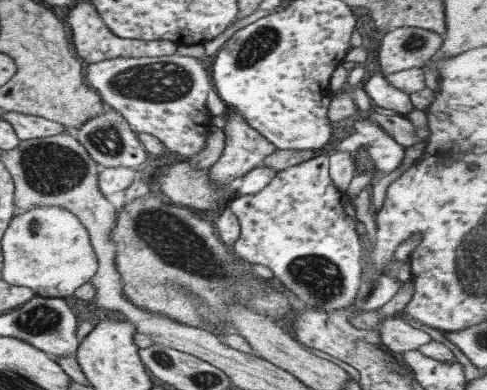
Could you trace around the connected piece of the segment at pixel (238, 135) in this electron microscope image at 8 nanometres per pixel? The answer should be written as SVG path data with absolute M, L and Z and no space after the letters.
M228 108L225 117L227 118L227 124L222 128L226 136L225 147L217 162L209 169L211 180L219 188L219 192L235 189L234 185L237 184L242 175L247 174L249 170L255 169L257 166L262 166L263 159L277 150L271 142L258 134L254 130L255 128L249 126L249 122L243 118L243 114Z

